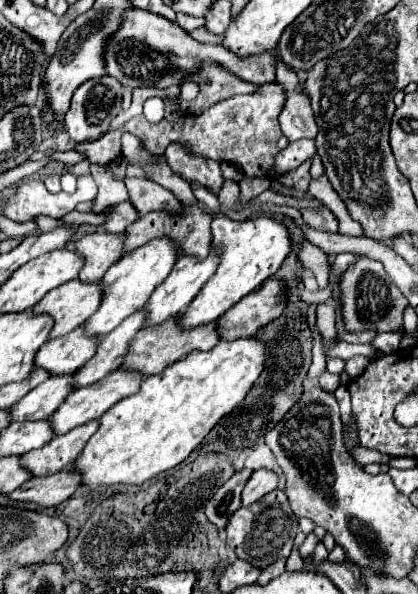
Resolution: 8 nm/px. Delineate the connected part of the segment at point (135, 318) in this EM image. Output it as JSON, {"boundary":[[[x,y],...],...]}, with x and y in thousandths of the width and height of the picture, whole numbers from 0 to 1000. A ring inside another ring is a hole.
{"boundary":[[[337,520],[318,530],[309,530],[280,554],[270,554],[266,561],[242,567],[242,577],[237,577],[237,588],[232,588],[227,601],[213,604],[184,625],[179,652],[218,648],[218,645],[246,638],[256,628],[289,618],[289,611],[299,604],[299,594],[309,588],[309,574],[323,567],[323,561],[333,554],[342,554],[347,540],[352,540],[352,524]]]}

